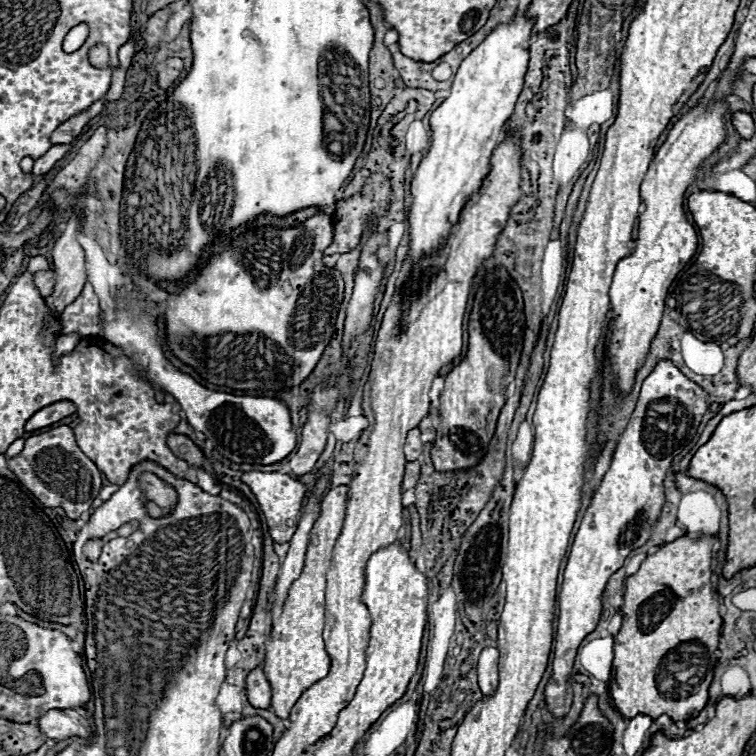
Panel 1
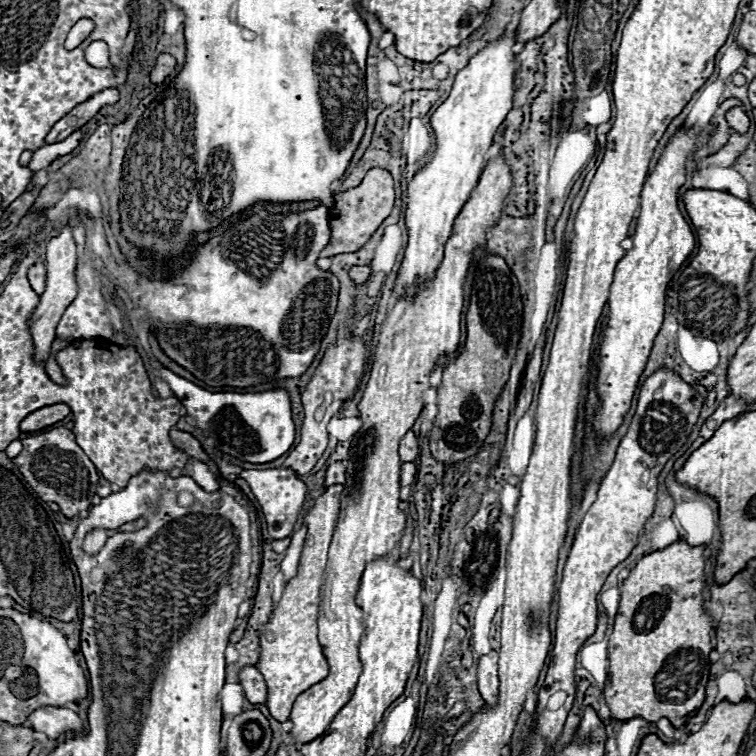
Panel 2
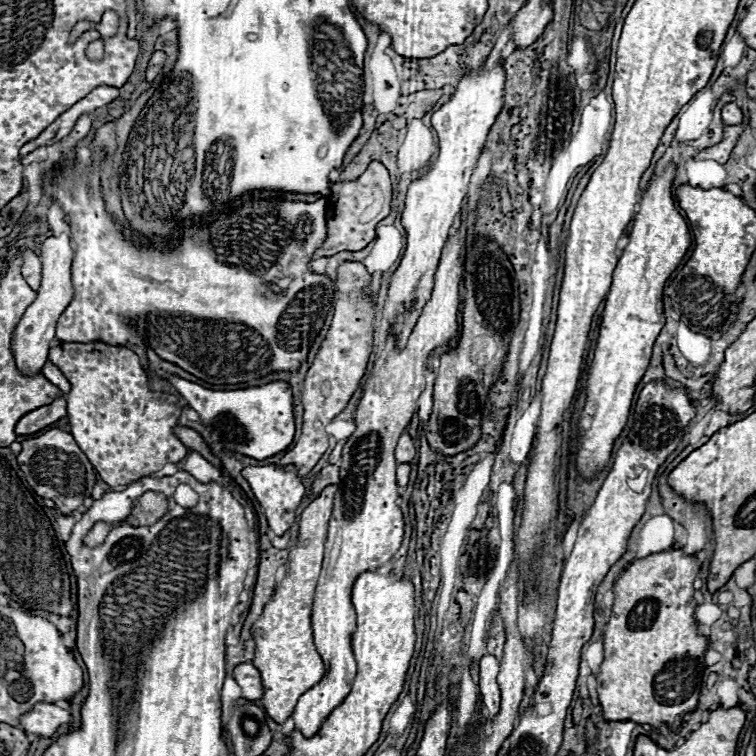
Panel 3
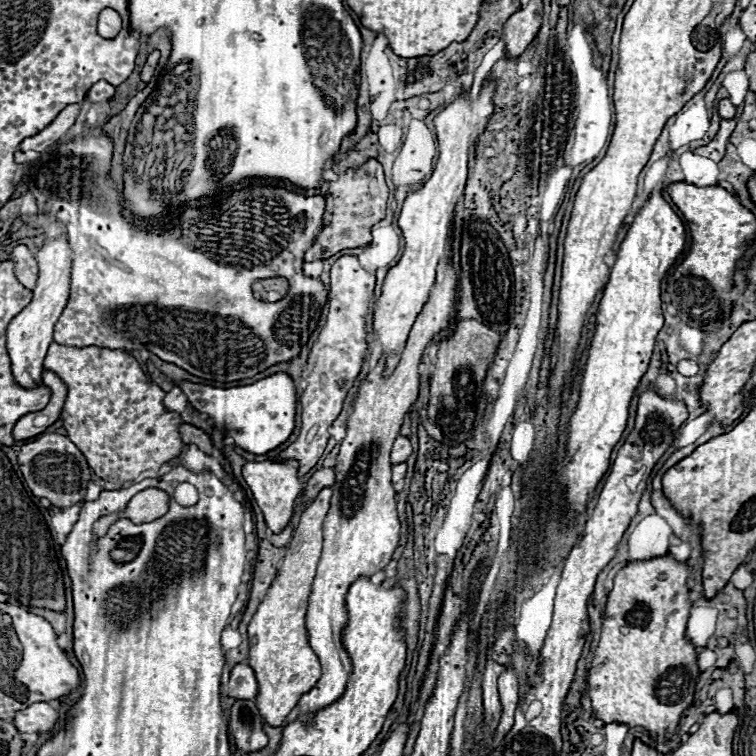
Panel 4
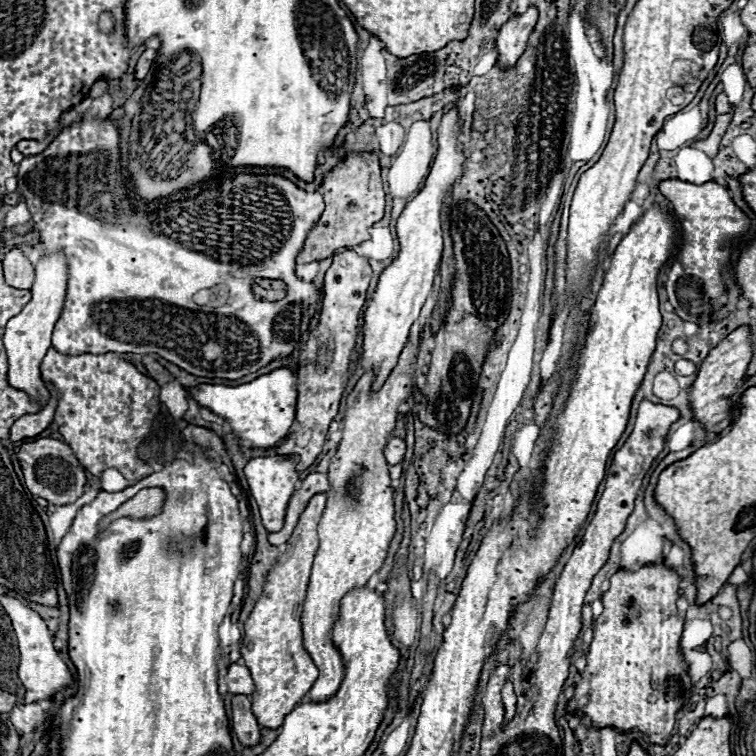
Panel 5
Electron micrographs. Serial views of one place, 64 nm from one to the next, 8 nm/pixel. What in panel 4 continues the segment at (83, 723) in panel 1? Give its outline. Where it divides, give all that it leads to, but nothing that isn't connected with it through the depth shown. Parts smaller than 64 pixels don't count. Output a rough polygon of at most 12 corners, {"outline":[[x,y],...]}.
{"outline":[[36,702],[14,716],[20,732],[52,732],[62,714]]}

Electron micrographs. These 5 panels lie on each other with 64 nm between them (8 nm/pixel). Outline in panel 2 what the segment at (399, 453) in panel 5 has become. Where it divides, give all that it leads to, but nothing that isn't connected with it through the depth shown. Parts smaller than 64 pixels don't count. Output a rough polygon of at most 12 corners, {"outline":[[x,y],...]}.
{"outline":[[410,432],[400,442],[402,462],[414,462],[420,454],[418,438]]}

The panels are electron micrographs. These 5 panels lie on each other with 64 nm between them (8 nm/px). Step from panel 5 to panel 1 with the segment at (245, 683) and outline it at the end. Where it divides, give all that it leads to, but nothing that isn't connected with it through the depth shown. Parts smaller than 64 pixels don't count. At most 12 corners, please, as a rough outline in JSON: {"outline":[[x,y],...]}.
{"outline":[[262,668],[246,678],[252,706],[270,708],[272,688]]}

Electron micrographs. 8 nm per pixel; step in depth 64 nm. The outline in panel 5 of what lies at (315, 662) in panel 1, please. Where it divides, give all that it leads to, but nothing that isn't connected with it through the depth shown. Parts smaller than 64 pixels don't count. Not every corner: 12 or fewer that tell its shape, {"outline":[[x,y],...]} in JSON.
{"outline":[[326,492],[308,502],[244,624],[260,726],[318,678],[300,616]]}

